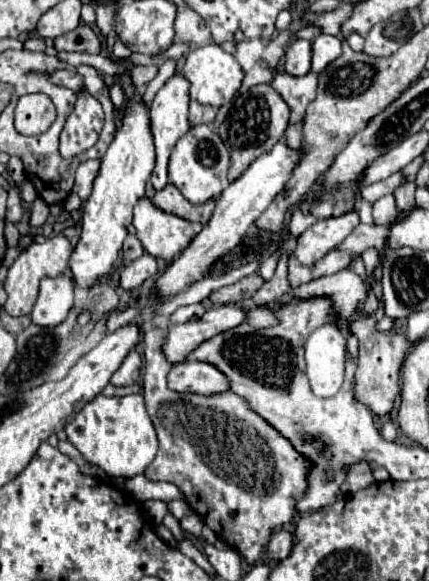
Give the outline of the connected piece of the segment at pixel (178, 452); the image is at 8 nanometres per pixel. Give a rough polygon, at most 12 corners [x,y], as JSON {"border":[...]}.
{"border":[[154,282],[109,331],[144,331],[160,442],[144,476],[176,484],[254,564],[290,524],[312,462],[238,394],[166,386]]}

